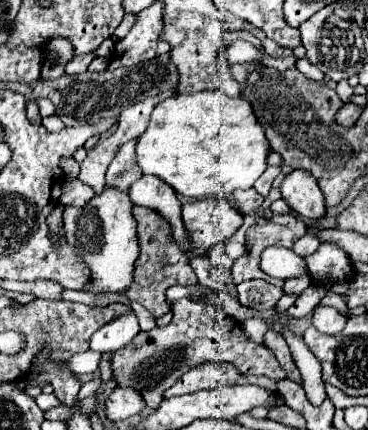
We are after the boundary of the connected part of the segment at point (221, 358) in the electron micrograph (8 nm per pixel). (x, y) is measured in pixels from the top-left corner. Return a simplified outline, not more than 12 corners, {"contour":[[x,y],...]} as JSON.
{"contour":[[180,298],[168,326],[112,358],[148,408],[190,368],[236,364],[286,378],[266,346],[218,306]]}

